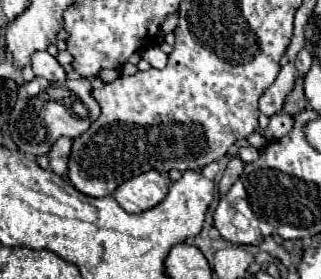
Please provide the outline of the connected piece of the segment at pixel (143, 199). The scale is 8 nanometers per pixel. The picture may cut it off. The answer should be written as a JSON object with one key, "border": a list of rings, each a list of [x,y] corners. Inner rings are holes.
{"border":[[[147,171],[119,185],[113,197],[127,213],[141,213],[159,205],[165,199],[169,183],[171,181],[163,173]]]}

